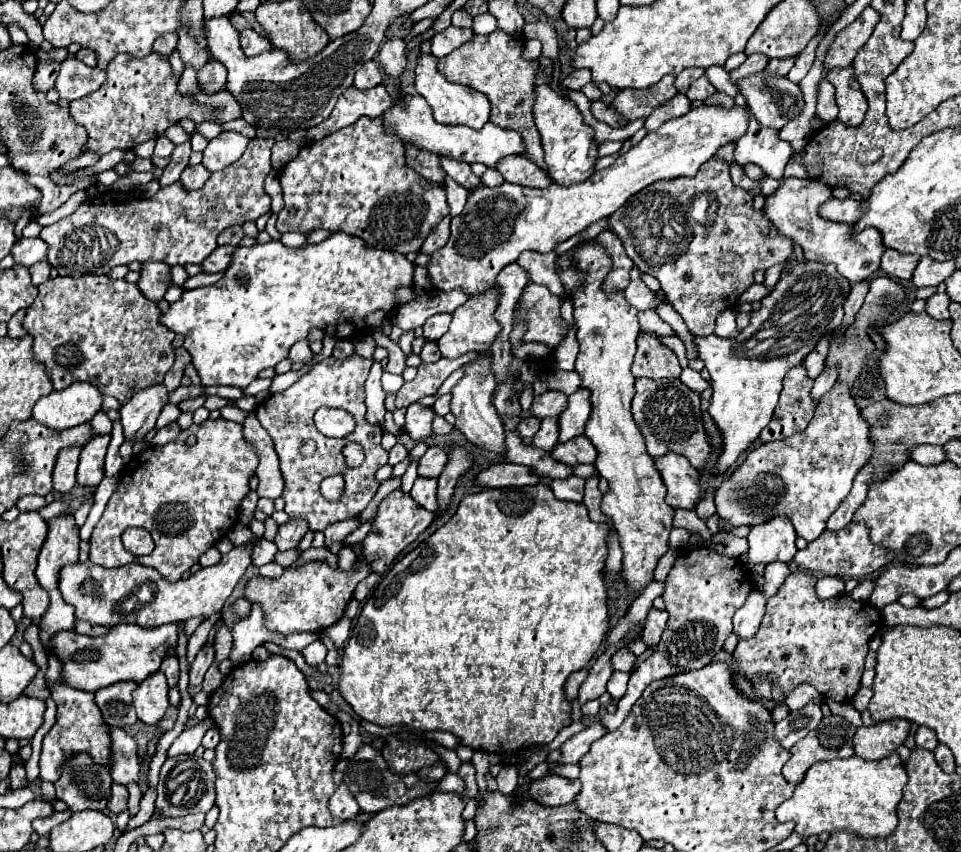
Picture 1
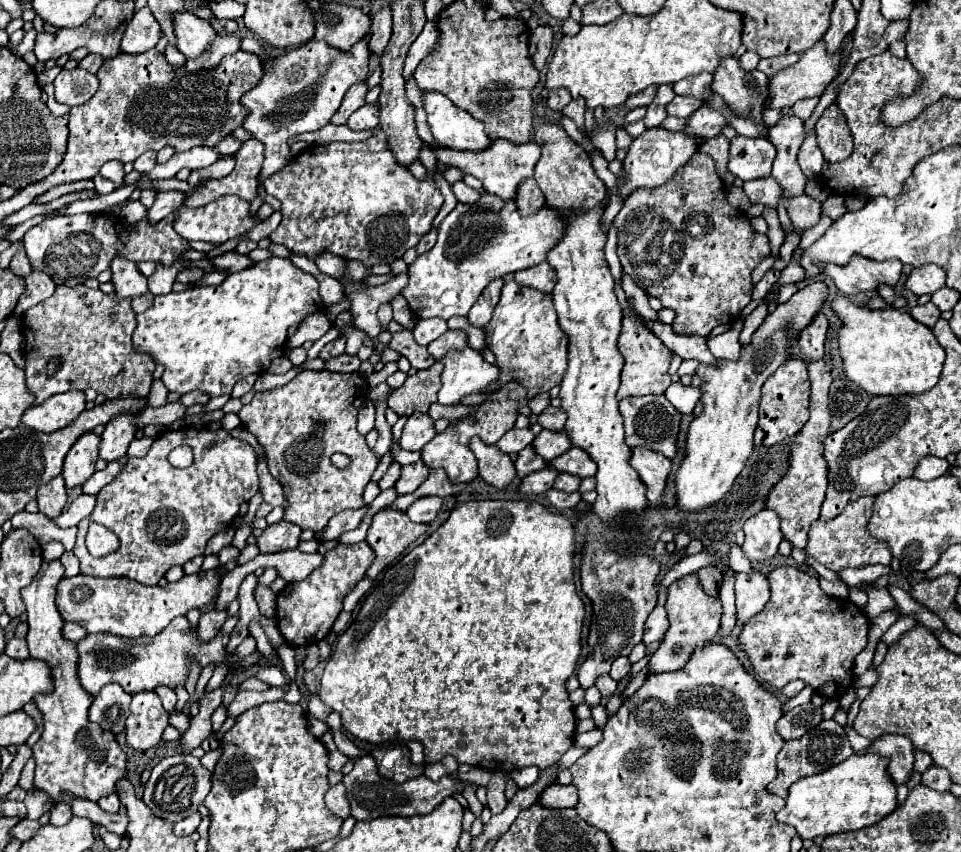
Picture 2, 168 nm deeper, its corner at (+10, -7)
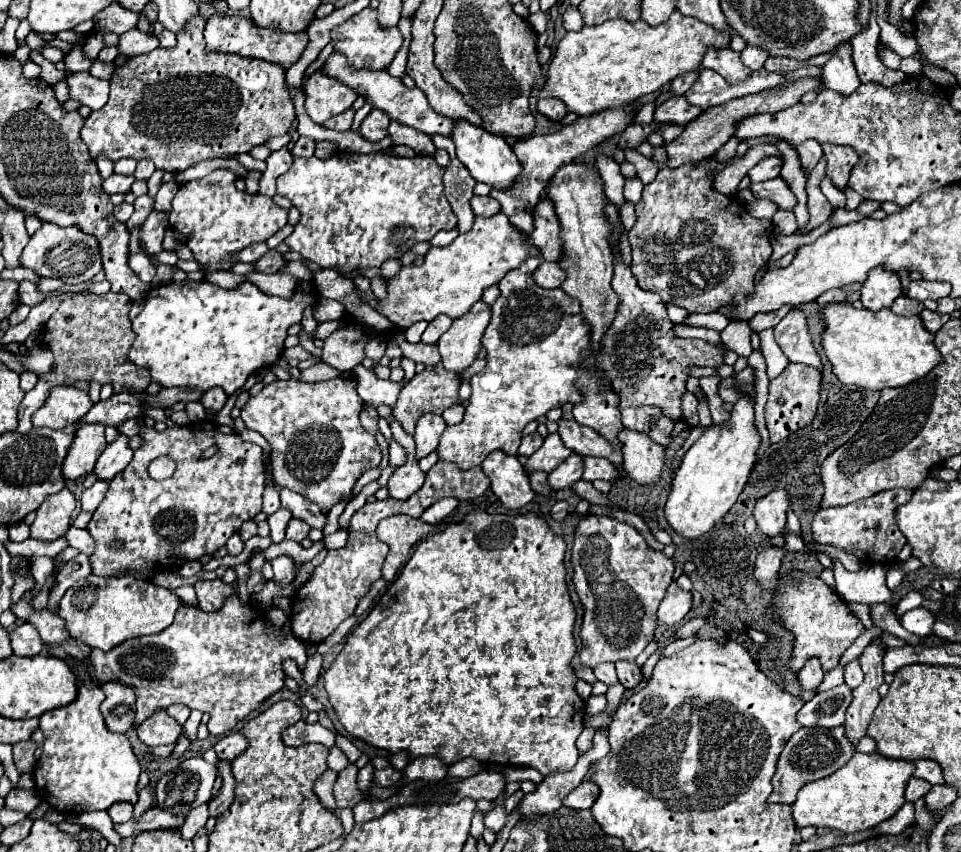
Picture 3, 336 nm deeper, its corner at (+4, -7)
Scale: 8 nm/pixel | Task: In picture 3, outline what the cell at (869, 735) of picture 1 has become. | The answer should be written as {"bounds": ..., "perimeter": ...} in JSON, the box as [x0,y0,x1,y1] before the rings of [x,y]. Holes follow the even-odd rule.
{"bounds":[906,778,932,802],"perimeter":[[[912,778],[912,780],[908,782],[908,786],[906,786],[906,800],[908,800],[908,802],[916,802],[916,800],[924,798],[926,792],[928,792],[930,788],[932,788],[932,786],[926,784],[924,780],[920,780],[920,778]]]}

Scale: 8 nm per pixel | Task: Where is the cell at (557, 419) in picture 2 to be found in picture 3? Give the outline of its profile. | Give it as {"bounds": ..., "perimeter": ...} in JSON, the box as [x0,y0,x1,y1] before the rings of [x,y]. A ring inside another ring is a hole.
{"bounds":[558,420,624,466],"perimeter":[[[560,420],[558,422],[558,434],[564,442],[566,448],[580,456],[600,456],[610,460],[614,466],[624,466],[622,464],[622,452],[614,448],[612,442],[608,442],[604,436],[594,432],[588,426],[580,426],[574,420]]]}

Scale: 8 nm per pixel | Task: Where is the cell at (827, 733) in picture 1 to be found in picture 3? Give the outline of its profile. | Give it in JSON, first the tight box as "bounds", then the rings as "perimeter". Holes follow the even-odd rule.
{"bounds":[768,726,854,804],"perimeter":[[[844,726],[840,728],[800,728],[790,740],[786,742],[778,764],[776,764],[776,774],[772,778],[772,794],[768,796],[770,802],[778,804],[794,804],[798,790],[814,780],[826,778],[834,774],[838,768],[842,768],[854,754],[854,746],[848,742],[844,736]]]}

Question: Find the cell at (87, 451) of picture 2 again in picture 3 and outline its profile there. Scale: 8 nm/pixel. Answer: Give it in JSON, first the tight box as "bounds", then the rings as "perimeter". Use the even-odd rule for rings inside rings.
{"bounds":[62,424,106,480],"perimeter":[[[78,424],[78,432],[74,434],[74,444],[62,464],[64,476],[76,480],[84,474],[90,474],[104,448],[106,440],[102,424]]]}

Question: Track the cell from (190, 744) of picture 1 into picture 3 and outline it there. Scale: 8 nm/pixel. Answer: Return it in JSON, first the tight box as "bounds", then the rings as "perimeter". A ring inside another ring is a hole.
{"bounds":[92,592,306,736],"perimeter":[[[232,592],[226,604],[210,614],[182,602],[174,622],[160,634],[126,640],[110,652],[92,650],[96,676],[106,682],[110,674],[110,680],[128,684],[134,690],[138,710],[134,728],[156,710],[181,703],[210,714],[206,726],[210,734],[220,736],[256,712],[266,698],[284,686],[282,662],[286,658],[298,660],[300,668],[306,660],[302,640],[292,634],[282,636],[280,630],[264,632],[266,614],[254,604],[248,606],[240,602],[238,592]]]}

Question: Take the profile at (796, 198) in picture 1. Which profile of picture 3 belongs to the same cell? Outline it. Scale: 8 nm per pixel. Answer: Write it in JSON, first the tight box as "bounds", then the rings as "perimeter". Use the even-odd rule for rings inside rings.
{"bounds":[862,268,902,312],"perimeter":[[[874,268],[868,274],[868,280],[862,284],[862,304],[866,310],[878,312],[890,306],[902,294],[902,284],[896,272],[888,272],[884,268]]]}

